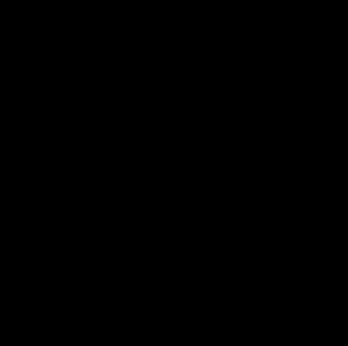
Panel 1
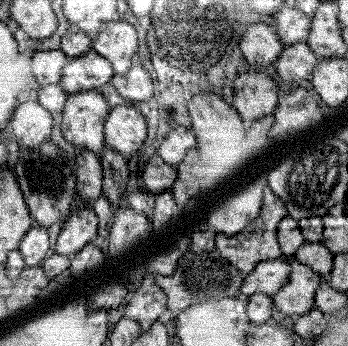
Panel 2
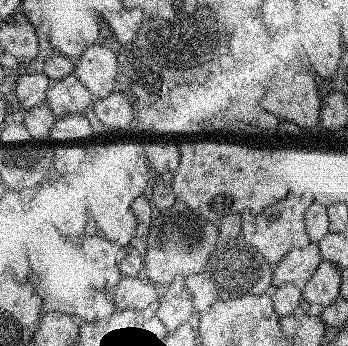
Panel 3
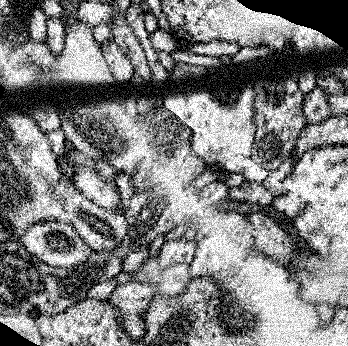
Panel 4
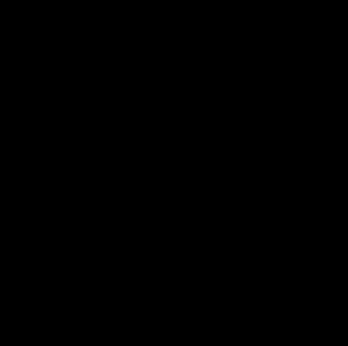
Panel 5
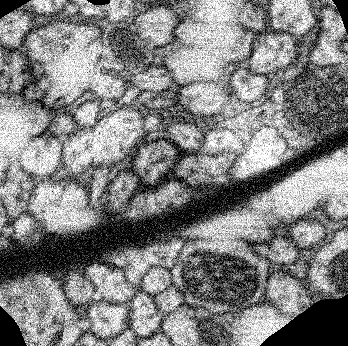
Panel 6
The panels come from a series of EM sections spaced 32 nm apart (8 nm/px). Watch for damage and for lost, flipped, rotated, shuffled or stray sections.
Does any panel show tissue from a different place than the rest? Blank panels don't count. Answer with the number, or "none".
4

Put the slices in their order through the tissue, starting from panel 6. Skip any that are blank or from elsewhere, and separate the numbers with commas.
6, 3, 2

